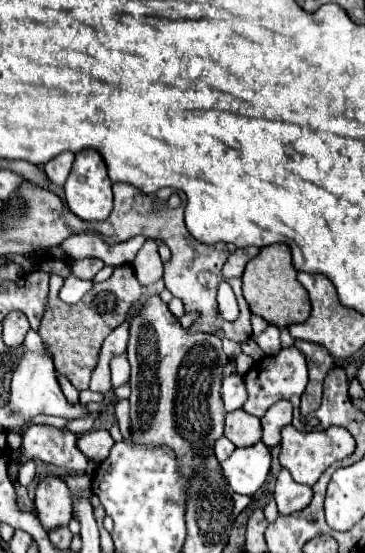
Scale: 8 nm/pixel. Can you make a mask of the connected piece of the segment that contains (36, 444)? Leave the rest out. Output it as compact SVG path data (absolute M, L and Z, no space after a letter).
M32 424L22 438L22 448L26 458L38 458L68 468L68 472L86 472L88 468L88 458L76 448L76 434L54 426Z

